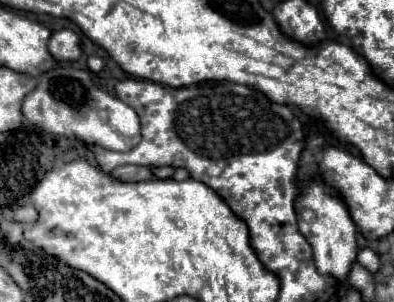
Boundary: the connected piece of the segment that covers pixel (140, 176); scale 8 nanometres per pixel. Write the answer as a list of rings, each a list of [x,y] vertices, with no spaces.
[[[122,166],[112,172],[112,176],[126,180],[126,182],[140,182],[140,180],[150,180],[152,178],[152,168],[148,166]]]

